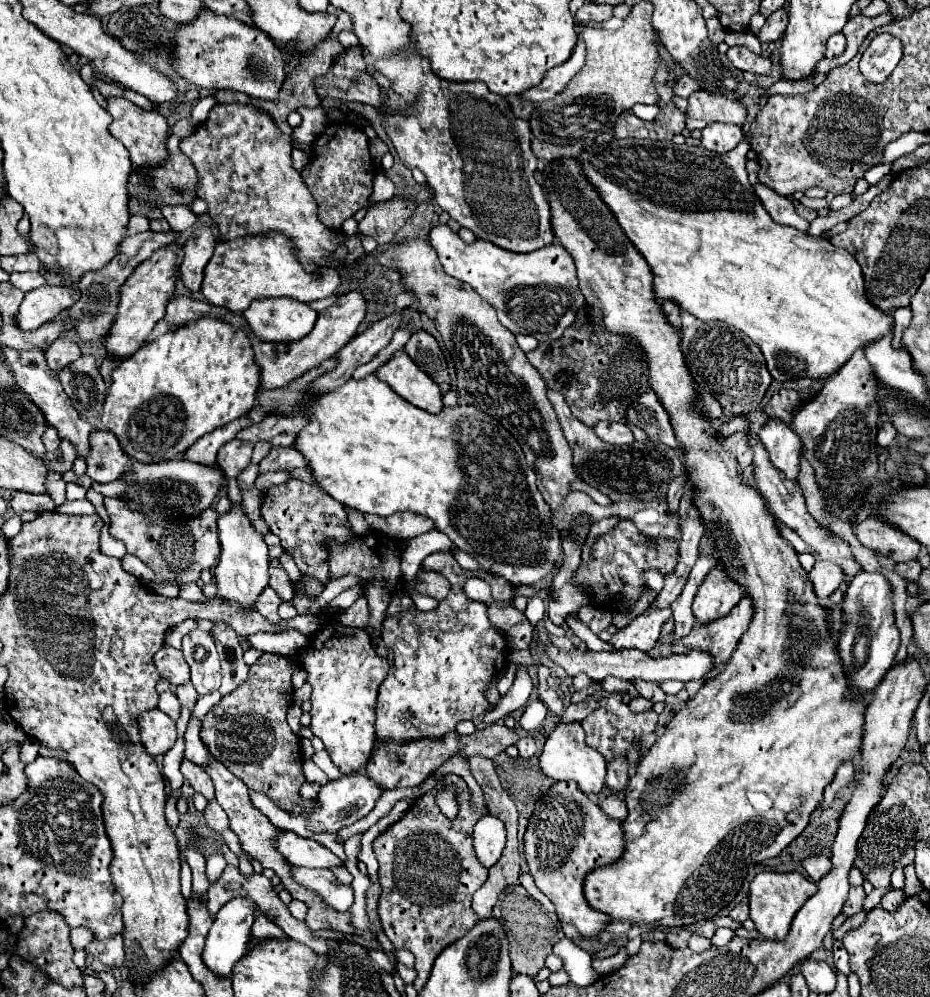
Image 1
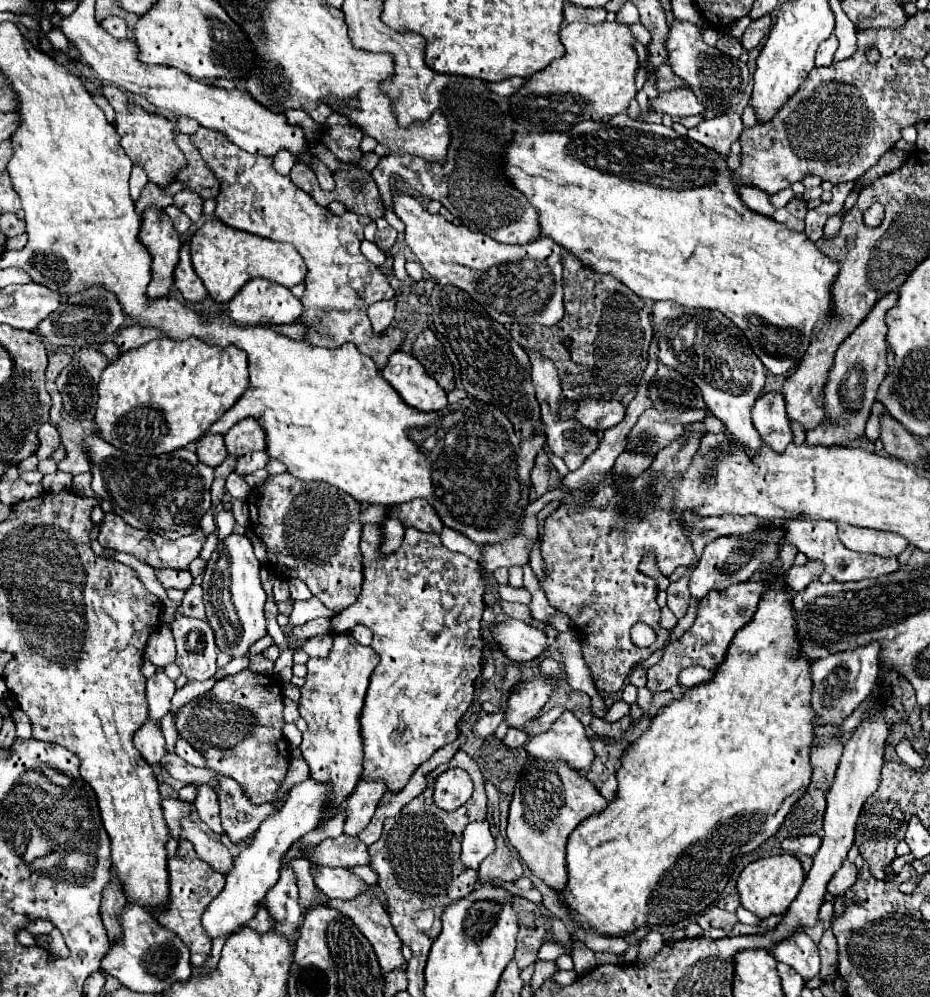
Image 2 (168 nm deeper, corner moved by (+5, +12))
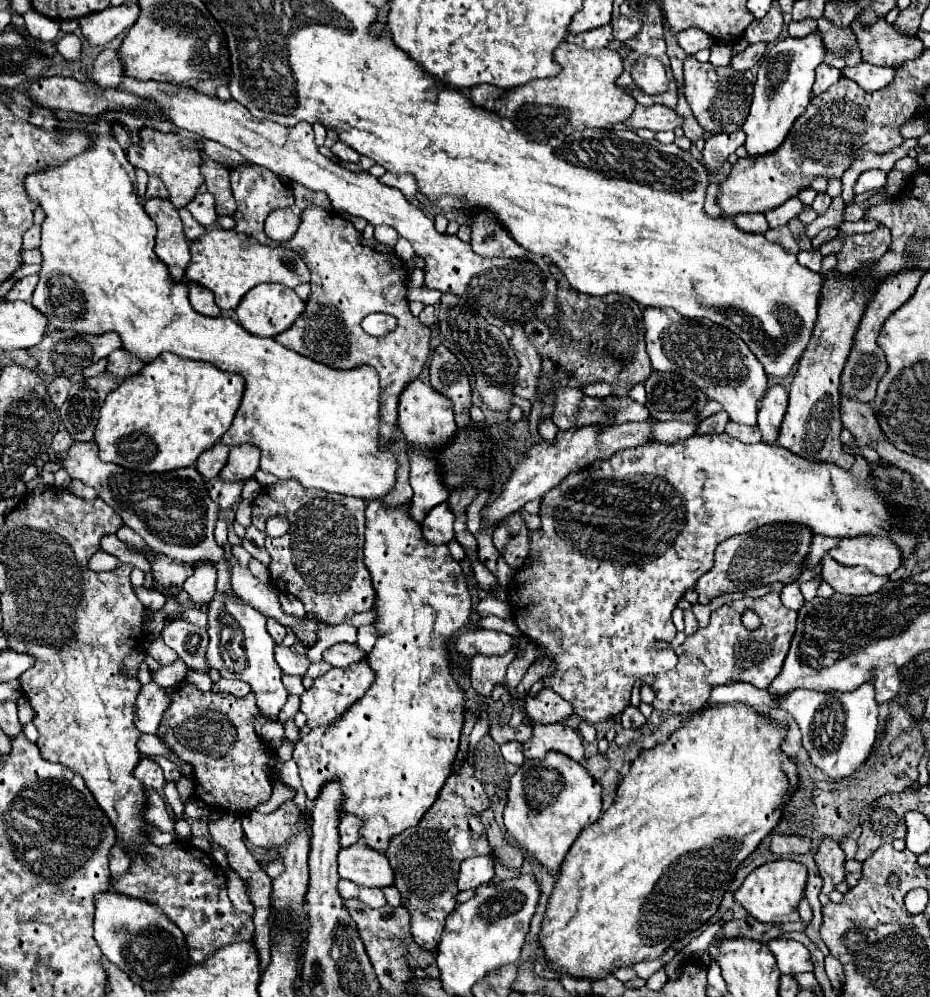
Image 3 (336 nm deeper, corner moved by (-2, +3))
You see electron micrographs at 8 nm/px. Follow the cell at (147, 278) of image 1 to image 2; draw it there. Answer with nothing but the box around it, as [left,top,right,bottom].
[140,207,182,297]

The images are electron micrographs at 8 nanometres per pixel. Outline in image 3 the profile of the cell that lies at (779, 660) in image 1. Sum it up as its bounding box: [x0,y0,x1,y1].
[539,702,799,980]

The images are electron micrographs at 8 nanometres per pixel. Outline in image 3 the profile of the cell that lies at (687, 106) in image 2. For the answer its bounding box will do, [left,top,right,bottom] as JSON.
[625,104,683,130]

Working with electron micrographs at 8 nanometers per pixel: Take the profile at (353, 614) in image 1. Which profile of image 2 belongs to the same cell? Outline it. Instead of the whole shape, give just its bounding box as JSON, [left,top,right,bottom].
[248,473,362,611]

